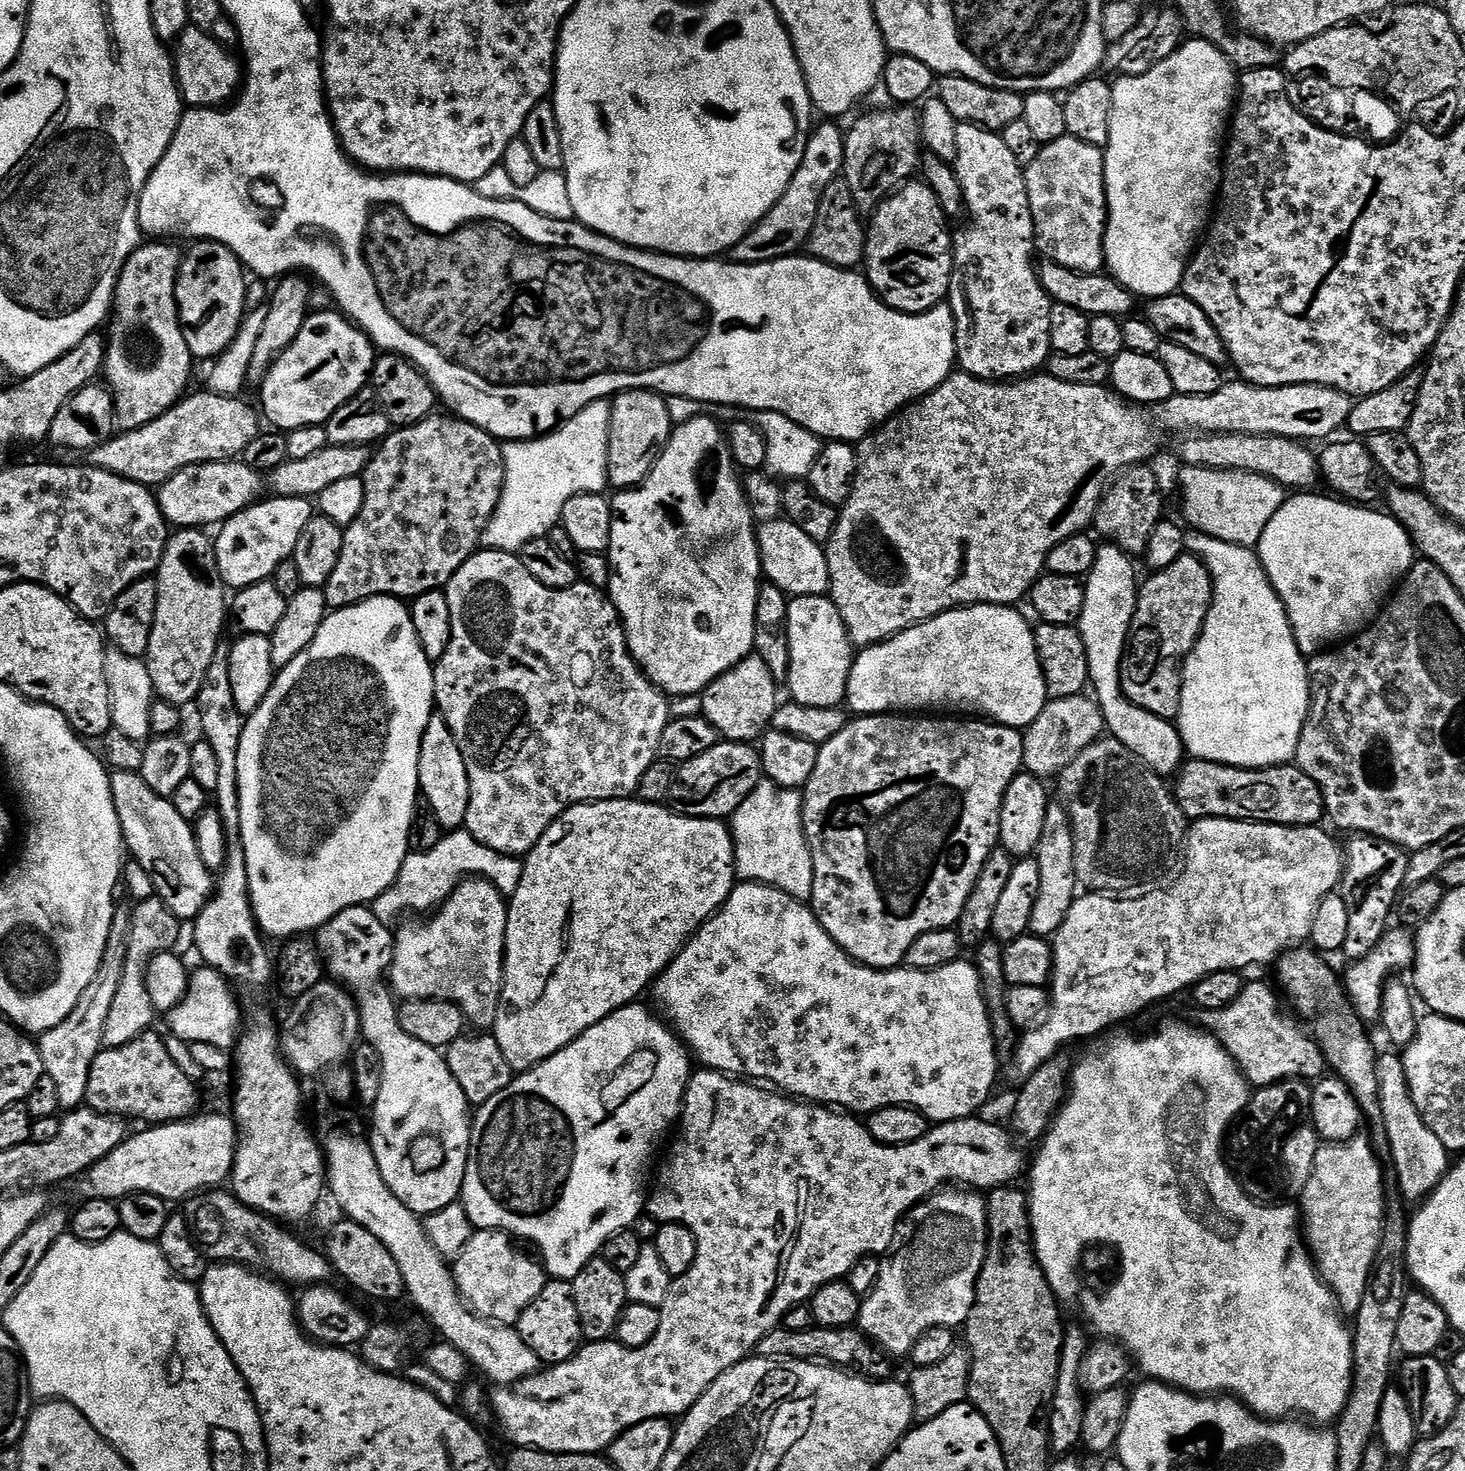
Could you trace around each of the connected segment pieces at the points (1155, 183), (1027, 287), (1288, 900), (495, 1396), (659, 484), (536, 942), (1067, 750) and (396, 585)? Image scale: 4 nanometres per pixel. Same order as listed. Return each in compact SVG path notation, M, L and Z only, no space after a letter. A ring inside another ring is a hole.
M1192 38L1148 73L1121 75L1112 84L1112 93L1114 106L1110 138L1107 148L1103 149L1108 199L1104 262L1110 275L1129 288L1133 296L1171 296L1181 291L1184 269L1209 223L1210 209L1218 200L1222 179L1222 141L1229 131L1238 99L1238 72L1222 50L1210 42Z
M958 123L958 158L955 165L958 182L962 182L964 191L964 204L967 215L972 215L972 221L954 236L952 245L952 277L948 287L946 303L952 309L952 317L956 323L956 359L959 371L969 372L979 380L995 380L1007 382L1013 378L1023 378L1029 374L1036 374L1048 363L1048 357L1052 355L1052 343L1050 342L1050 310L1053 301L1046 294L1046 290L1040 281L1037 261L1032 261L1032 255L1037 255L1036 231L1034 230L1034 218L1030 214L1030 198L1026 194L1026 182L1024 181L1024 168L1014 158L1014 153L1009 150L1000 132L992 132L989 128L979 128L976 124Z
M1198 820L1195 821L1189 827L1188 835L1186 837L1186 843L1182 849L1182 860L1184 856L1184 873L1180 876L1180 881L1177 882L1173 888L1168 888L1165 892L1148 892L1145 891L1144 897L1141 900L1128 900L1132 898L1117 898L1112 894L1080 894L1077 895L1076 901L1070 906L1070 914L1066 914L1066 918L1062 922L1062 926L1058 931L1054 939L1051 941L1052 945L1052 979L1050 981L1050 999L1048 1002L1048 1011L1044 1013L1042 1019L1035 1026L1029 1027L1027 1031L1019 1037L1016 1048L1015 1059L1010 1065L1010 1071L1017 1076L1017 1081L1023 1082L1029 1080L1029 1078L1035 1074L1035 1072L1043 1066L1046 1062L1057 1059L1061 1055L1060 1048L1067 1046L1071 1040L1084 1040L1087 1036L1096 1036L1099 1032L1107 1033L1108 1027L1111 1024L1116 1024L1119 1020L1124 1020L1127 1016L1136 1016L1140 1011L1143 1010L1147 1004L1156 1004L1159 1000L1168 1000L1171 996L1176 996L1179 992L1187 993L1193 986L1197 984L1202 978L1206 978L1206 974L1214 974L1218 970L1230 970L1231 972L1240 972L1245 970L1244 968L1252 968L1255 964L1268 964L1271 965L1273 962L1280 959L1285 952L1303 945L1310 937L1310 925L1314 922L1314 910L1318 910L1318 902L1322 902L1322 898L1326 898L1331 892L1337 891L1340 886L1340 881L1344 879L1344 870L1346 867L1346 856L1340 848L1336 845L1336 840L1328 832L1323 832L1323 827L1320 826L1305 826L1303 828L1291 828L1289 824L1258 824L1251 820Z
M696 1070L693 1071L691 1078L688 1080L688 1086L684 1093L684 1106L682 1109L682 1119L678 1124L678 1132L680 1128L680 1137L676 1140L676 1145L672 1148L672 1153L668 1156L668 1161L664 1164L664 1169L660 1172L660 1177L656 1180L656 1185L653 1186L652 1192L650 1188L650 1195L646 1200L646 1212L647 1215L652 1216L658 1220L660 1224L681 1224L686 1226L690 1230L690 1234L694 1234L694 1242L696 1243L696 1257L694 1258L694 1266L690 1266L690 1270L686 1270L686 1274L675 1277L673 1279L670 1290L666 1294L663 1304L660 1305L660 1325L658 1326L658 1334L654 1334L654 1338L650 1338L650 1342L646 1346L641 1348L627 1348L624 1344L617 1342L615 1339L611 1340L593 1340L585 1343L581 1347L580 1351L574 1354L574 1358L570 1358L566 1362L561 1364L554 1364L545 1367L543 1370L536 1373L535 1376L528 1376L525 1380L518 1381L517 1384L510 1384L507 1386L500 1386L491 1393L490 1403L492 1405L492 1411L494 1413L495 1423L500 1423L500 1428L504 1431L504 1436L509 1440L509 1445L518 1448L537 1448L543 1452L565 1452L566 1454L600 1454L603 1453L613 1442L620 1437L626 1430L630 1430L634 1426L638 1426L642 1422L647 1420L653 1420L654 1418L680 1418L684 1413L689 1412L694 1406L694 1402L698 1402L698 1398L702 1398L702 1394L706 1394L706 1390L718 1379L722 1374L726 1374L726 1370L730 1370L736 1364L741 1364L742 1361L749 1359L753 1355L755 1348L758 1346L758 1342L762 1342L762 1338L766 1334L770 1334L770 1330L781 1327L784 1322L784 1316L792 1308L797 1308L800 1304L808 1304L811 1301L814 1293L817 1292L822 1286L826 1286L830 1282L835 1280L844 1280L850 1269L854 1266L854 1262L858 1262L864 1256L871 1256L873 1254L884 1254L893 1247L896 1239L896 1233L900 1227L900 1221L904 1219L906 1213L917 1204L920 1204L924 1200L927 1200L929 1196L933 1196L934 1193L941 1191L945 1186L967 1186L972 1190L991 1190L1001 1186L1011 1185L1014 1180L1020 1176L1023 1177L1026 1172L1026 1160L1024 1164L1024 1156L1020 1153L1021 1145L1014 1139L1013 1133L1009 1131L1007 1127L1004 1128L1000 1124L991 1124L988 1120L980 1120L981 1118L969 1118L967 1120L951 1120L945 1124L936 1124L929 1127L928 1133L922 1138L918 1138L918 1142L910 1142L909 1144L903 1144L902 1146L890 1146L889 1144L879 1144L873 1136L868 1133L867 1127L863 1123L860 1124L855 1115L845 1114L840 1110L833 1110L831 1107L822 1104L813 1104L811 1102L805 1102L799 1098L793 1098L787 1094L781 1094L776 1090L769 1090L767 1087L761 1086L756 1082L749 1082L744 1078L733 1078L723 1072L713 1072L711 1070Z
M711 415L695 417L685 424L673 427L670 442L664 448L664 453L658 458L650 474L637 488L626 488L611 497L612 525L610 526L610 542L606 551L612 567L610 582L606 595L618 610L620 621L624 624L624 633L628 639L630 654L636 659L636 664L642 669L648 681L656 685L661 692L669 697L692 696L703 693L726 670L738 666L747 656L754 652L754 634L756 633L756 603L758 590L762 583L760 567L760 547L756 541L758 521L752 516L752 506L748 503L748 495L744 492L741 473L738 471L732 452L728 449L728 437L725 429Z
M639 798L626 800L593 800L591 804L576 804L567 808L548 827L546 834L524 860L522 882L508 900L506 918L506 946L504 947L504 985L498 1006L498 1018L494 1035L502 1046L502 1058L512 1067L513 1073L529 1072L544 1060L558 1054L570 1042L574 1042L590 1026L602 1022L610 1013L628 1004L637 1003L640 995L649 991L650 985L668 964L680 953L680 949L711 916L720 911L726 898L736 887L736 851L732 845L732 833L724 820L703 820L697 816L681 816L664 804L646 804Z
M1091 695L1049 699L1042 714L1038 714L1035 722L1028 725L1024 732L1024 768L1033 776L1059 777L1063 768L1070 766L1070 762L1074 762L1074 758L1078 758L1086 746L1101 739L1105 732L1104 715Z
M433 414L417 424L397 427L389 432L380 441L375 451L371 453L363 474L364 485L366 486L366 502L362 502L362 510L359 512L358 518L354 518L354 522L350 522L350 526L344 529L342 554L338 558L338 566L334 566L334 574L330 574L330 582L326 582L323 586L324 597L329 609L349 608L375 596L415 598L427 592L443 589L450 582L450 578L454 578L456 571L481 547L480 539L482 534L492 520L494 510L502 498L502 490L504 489L504 449L501 441L486 430L482 430L478 426L474 426L470 422L461 420L452 414L444 414L448 416L440 415Z

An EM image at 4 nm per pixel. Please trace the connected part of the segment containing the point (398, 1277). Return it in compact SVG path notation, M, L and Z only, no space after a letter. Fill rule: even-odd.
M347 1218L341 1221L341 1224L333 1226L332 1233L328 1236L328 1248L326 1247L333 1273L372 1300L396 1300L399 1296L403 1297L405 1290L402 1270L398 1270L394 1254L390 1254L390 1250L386 1250L386 1246L382 1246L382 1242L378 1242L378 1238L370 1234L370 1230Z

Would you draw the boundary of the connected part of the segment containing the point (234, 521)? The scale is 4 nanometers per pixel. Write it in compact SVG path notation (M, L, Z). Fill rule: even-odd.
M277 496L266 500L243 508L239 515L224 521L219 529L220 537L215 537L216 565L229 589L239 590L269 579L272 571L291 557L306 522L314 515L313 501L303 496Z

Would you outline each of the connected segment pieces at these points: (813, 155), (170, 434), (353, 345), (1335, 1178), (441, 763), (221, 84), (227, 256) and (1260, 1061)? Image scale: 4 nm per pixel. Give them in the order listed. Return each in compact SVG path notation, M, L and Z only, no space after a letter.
M820 122L808 137L806 154L802 154L802 166L794 174L786 194L732 247L730 256L738 264L761 264L774 262L787 256L795 256L807 245L818 218L818 206L822 206L822 194L826 186L834 182L844 170L844 134L836 122Z
M207 390L194 392L185 395L170 410L166 410L166 414L154 418L154 422L129 432L121 431L119 434L113 435L112 439L107 440L105 444L99 444L97 448L91 449L86 456L87 463L93 468L101 468L107 472L118 474L124 480L159 486L186 466L243 457L246 446L250 446L250 442L254 442L254 438L259 436L262 431L262 420L257 409L255 412L240 396L219 396Z
M336 310L312 312L304 319L302 330L298 330L298 338L294 338L288 349L272 363L263 384L259 385L260 400L264 403L263 419L267 423L269 420L273 429L285 434L315 424L327 425L334 410L354 398L354 394L361 392L369 383L372 367L376 365L377 359L378 352L372 341L347 316Z
M1357 1134L1352 1140L1340 1144L1325 1143L1314 1158L1314 1170L1310 1182L1306 1182L1298 1196L1298 1207L1302 1217L1302 1236L1314 1257L1316 1271L1325 1284L1336 1295L1341 1312L1354 1314L1362 1306L1362 1298L1368 1292L1368 1281L1372 1278L1372 1268L1376 1264L1378 1246L1384 1229L1386 1211L1386 1191L1384 1192L1384 1172L1380 1160L1364 1134Z
M439 714L433 715L424 731L418 758L418 774L423 799L428 799L425 800L427 807L438 818L441 829L463 829L470 806L470 778L466 774L466 762L462 762L462 750L458 750L458 742L454 742L450 726Z
M191 26L174 41L176 85L179 86L181 97L189 109L220 108L239 93L242 87L242 64L228 52L231 51L210 38L210 34Z
M202 240L191 245L189 252L183 253L180 261L180 276L176 279L176 309L180 312L186 346L190 346L197 361L220 356L234 342L244 319L244 299L246 298L246 269L240 259L225 244L216 244L213 240Z
M1249 979L1233 1004L1213 1012L1201 1011L1199 1023L1235 1058L1249 1085L1268 1088L1271 1084L1299 1081L1299 1076L1315 1082L1326 1072L1320 1045L1273 988L1264 980Z

